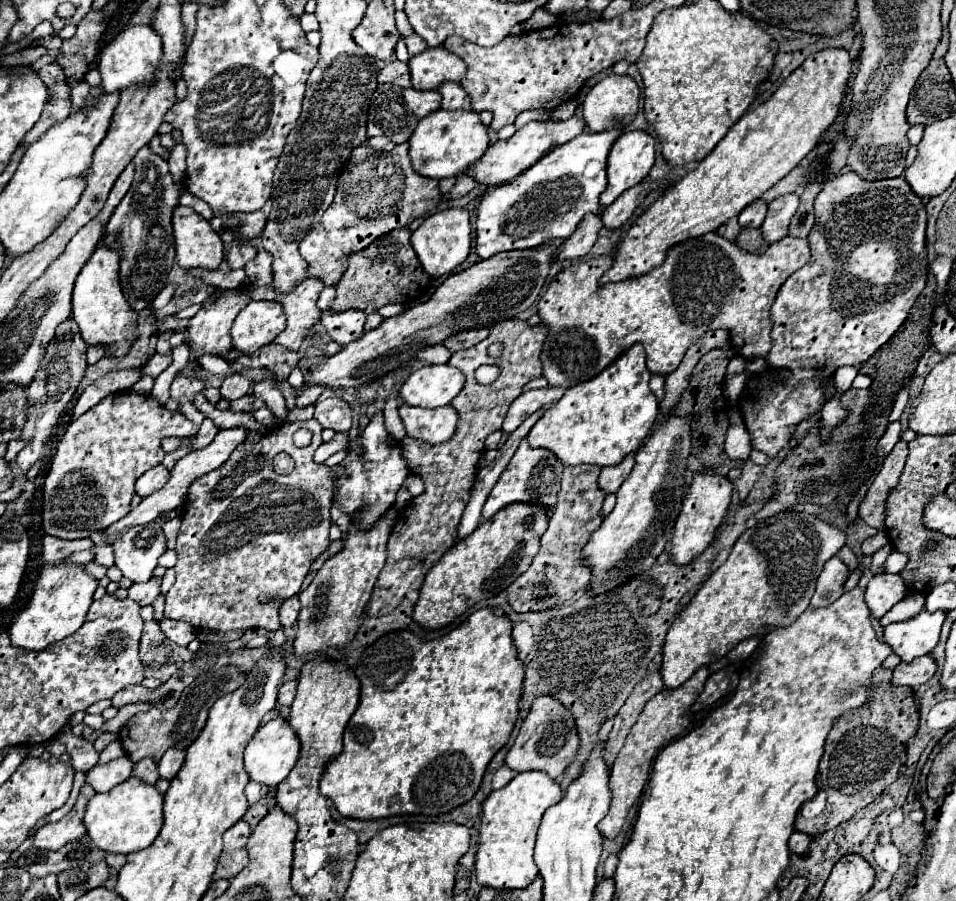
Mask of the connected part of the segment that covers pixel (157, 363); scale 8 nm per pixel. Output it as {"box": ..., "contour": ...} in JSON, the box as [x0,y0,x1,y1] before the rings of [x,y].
{"box":[143,356,171,378],"contour":[[[157,356],[157,358],[149,360],[149,364],[143,368],[143,376],[157,378],[169,364],[171,364],[171,356]]]}

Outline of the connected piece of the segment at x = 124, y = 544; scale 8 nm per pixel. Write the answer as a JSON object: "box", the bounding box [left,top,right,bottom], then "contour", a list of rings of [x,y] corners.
{"box":[113,522,165,582],"contour":[[[157,522],[135,526],[113,542],[115,566],[133,582],[147,582],[165,550],[165,536]]]}

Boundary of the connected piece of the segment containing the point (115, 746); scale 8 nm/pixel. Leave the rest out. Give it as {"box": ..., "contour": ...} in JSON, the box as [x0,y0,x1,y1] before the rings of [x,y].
{"box":[99,740,125,764],"contour":[[[115,740],[115,742],[111,742],[111,744],[99,754],[99,764],[105,764],[105,762],[109,762],[111,758],[119,758],[119,756],[125,756],[125,750],[121,748],[119,740]]]}

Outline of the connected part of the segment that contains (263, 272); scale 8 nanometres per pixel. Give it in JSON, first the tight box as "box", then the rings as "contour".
{"box":[243,250,273,286],"contour":[[[261,250],[251,262],[245,264],[243,270],[245,270],[245,274],[249,276],[249,280],[251,280],[253,286],[269,286],[269,282],[271,282],[271,278],[273,278],[271,262],[273,262],[271,254],[265,252],[265,250]]]}

